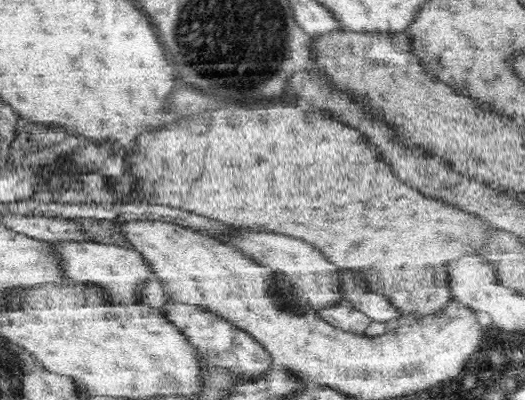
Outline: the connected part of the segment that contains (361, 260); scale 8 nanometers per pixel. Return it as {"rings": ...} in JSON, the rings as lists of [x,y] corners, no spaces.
{"rings":[[[221,106],[217,112],[211,112],[211,114],[189,116],[169,130],[145,134],[141,136],[141,146],[143,148],[131,158],[131,164],[133,164],[131,174],[138,179],[138,190],[143,192],[145,201],[195,211],[199,215],[234,225],[237,229],[266,233],[279,232],[279,234],[287,234],[293,238],[301,238],[317,246],[319,250],[323,250],[342,269],[355,272],[359,285],[364,289],[389,297],[404,316],[415,317],[415,320],[434,314],[439,309],[445,308],[447,304],[457,301],[451,291],[451,277],[447,264],[453,260],[461,260],[463,256],[481,256],[493,238],[491,222],[481,220],[479,216],[469,214],[457,208],[455,204],[447,204],[433,196],[425,196],[413,186],[409,186],[407,182],[403,182],[399,176],[395,176],[395,172],[391,170],[391,164],[381,160],[381,152],[369,144],[369,138],[365,134],[333,118],[327,118],[325,114],[319,114],[319,112],[305,114],[305,110],[297,106],[269,106],[269,108],[225,108]]]}

